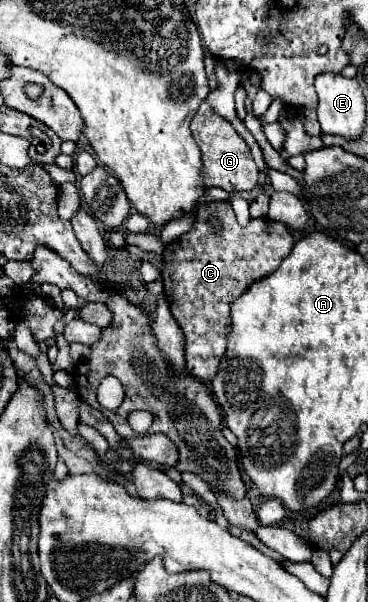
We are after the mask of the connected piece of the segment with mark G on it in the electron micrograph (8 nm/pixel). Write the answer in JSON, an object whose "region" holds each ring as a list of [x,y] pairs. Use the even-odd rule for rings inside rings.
{"region":[[[203,101],[199,111],[195,113],[191,121],[191,131],[193,131],[195,143],[203,153],[203,181],[207,187],[221,187],[229,193],[251,191],[253,187],[257,187],[259,171],[255,167],[255,161],[251,157],[247,143],[237,135],[237,131],[231,127],[229,121],[225,121],[223,117],[211,111],[207,101]]]}

